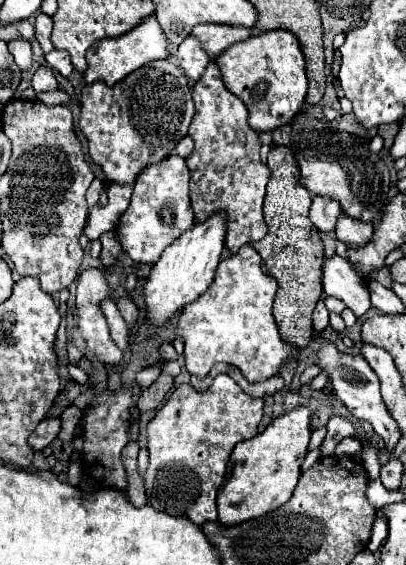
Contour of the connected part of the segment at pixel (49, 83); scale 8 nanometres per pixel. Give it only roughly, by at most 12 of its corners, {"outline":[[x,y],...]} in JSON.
{"outline":[[39,67],[31,81],[37,93],[57,89],[55,73]]}

